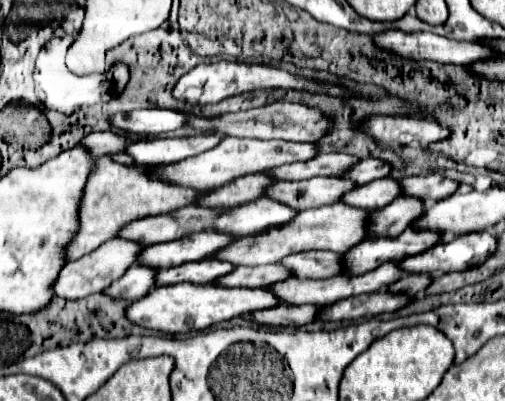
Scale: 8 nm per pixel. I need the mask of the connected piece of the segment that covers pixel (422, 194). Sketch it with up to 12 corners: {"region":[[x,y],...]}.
{"region":[[440,174],[400,180],[400,194],[438,202],[458,184]]}

